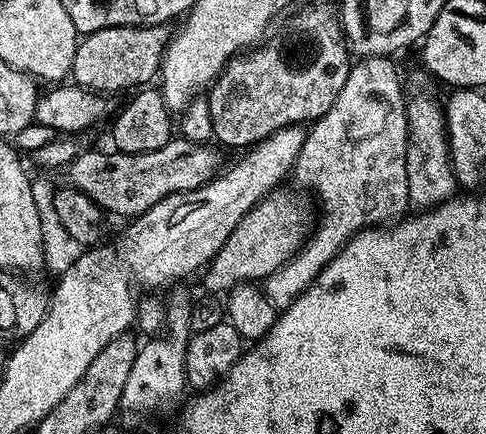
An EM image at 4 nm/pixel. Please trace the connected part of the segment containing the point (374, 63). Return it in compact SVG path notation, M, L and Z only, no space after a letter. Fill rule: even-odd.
M389 57L359 60L351 68L344 91L340 91L336 103L328 113L313 122L312 128L306 134L306 141L292 170L292 177L318 196L322 214L319 217L317 214L316 224L302 250L283 269L277 269L273 275L265 278L265 295L278 311L293 304L318 278L324 266L358 233L365 229L389 226L407 212L405 209L410 205L406 162L410 134L406 118L408 97L407 94L402 94L402 81L398 78L398 69L394 63Z

